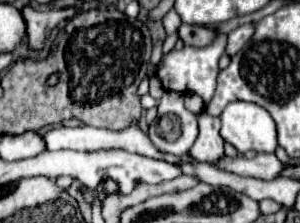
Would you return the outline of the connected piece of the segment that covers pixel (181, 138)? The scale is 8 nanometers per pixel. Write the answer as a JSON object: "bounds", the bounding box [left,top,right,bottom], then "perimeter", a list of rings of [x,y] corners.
{"bounds":[149,91,197,155],"perimeter":[[[165,91],[165,95],[159,99],[157,119],[149,127],[149,139],[157,149],[171,155],[183,155],[191,149],[191,145],[197,139],[197,117],[183,107],[183,93]]]}

